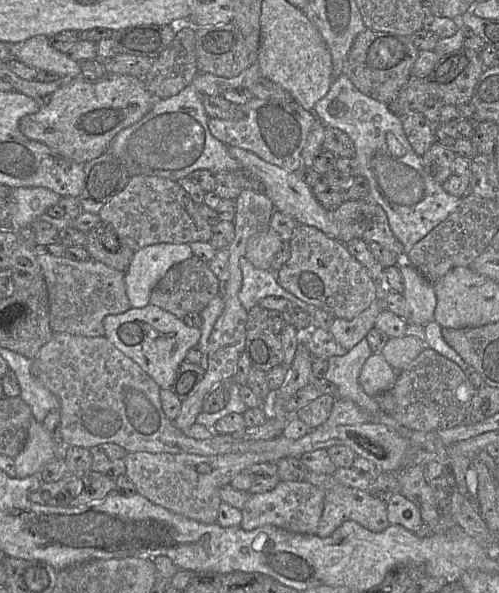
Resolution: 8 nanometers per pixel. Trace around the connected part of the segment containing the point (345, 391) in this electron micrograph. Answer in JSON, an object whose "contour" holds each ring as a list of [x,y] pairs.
{"contour":[[[367,338],[362,339],[346,355],[328,358],[325,378],[337,386],[337,399],[351,400],[369,413],[376,414],[379,412],[376,399],[368,396],[359,383],[362,367],[372,354]]]}

